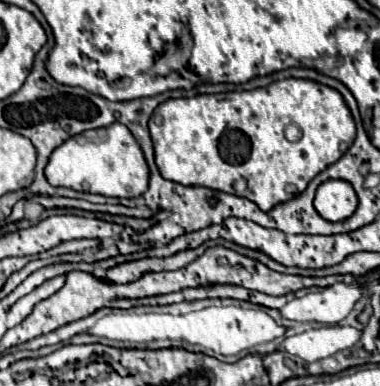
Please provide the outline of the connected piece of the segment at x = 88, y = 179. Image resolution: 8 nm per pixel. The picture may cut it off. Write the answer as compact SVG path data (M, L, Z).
M123 123L89 129L63 141L49 155L45 177L55 187L71 187L75 191L99 193L107 197L139 197L149 185L149 169L143 151Z

